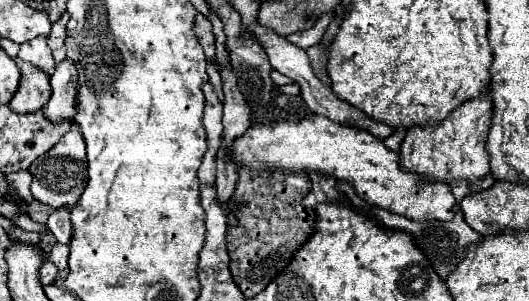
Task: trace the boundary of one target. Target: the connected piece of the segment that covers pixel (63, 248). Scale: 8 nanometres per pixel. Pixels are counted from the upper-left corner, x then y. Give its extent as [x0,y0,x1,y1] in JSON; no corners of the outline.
[49,244,69,270]

